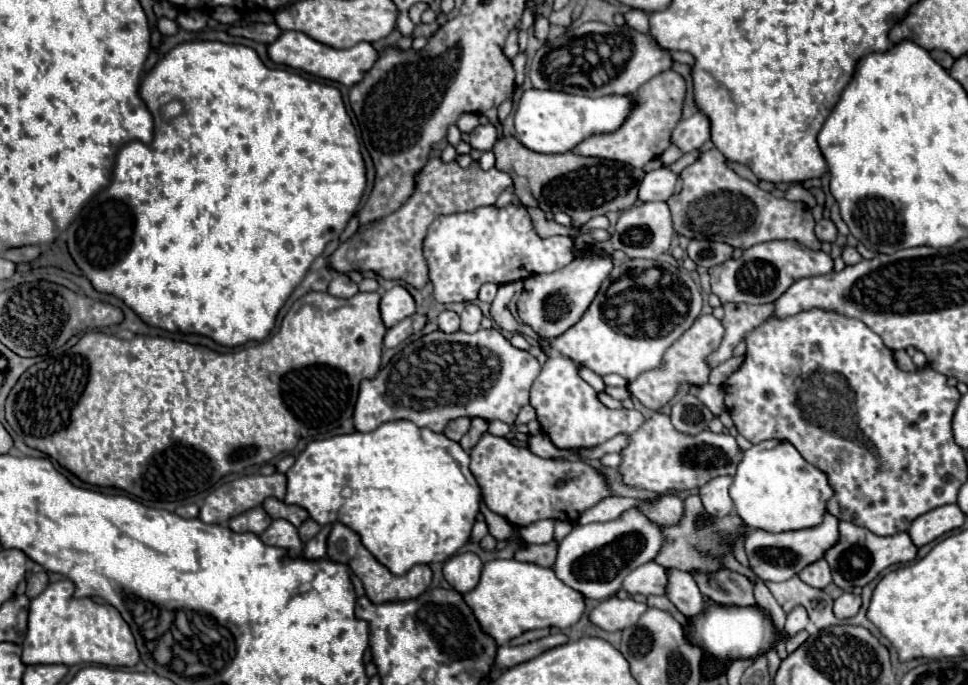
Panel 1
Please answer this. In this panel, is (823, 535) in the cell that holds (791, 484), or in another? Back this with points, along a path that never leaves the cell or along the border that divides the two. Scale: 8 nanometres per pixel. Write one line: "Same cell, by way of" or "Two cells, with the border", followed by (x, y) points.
Two cells, with the border (751, 529), (760, 529), (769, 533), (786, 533), (787, 531), (810, 529), (811, 527), (821, 525), (828, 512)

